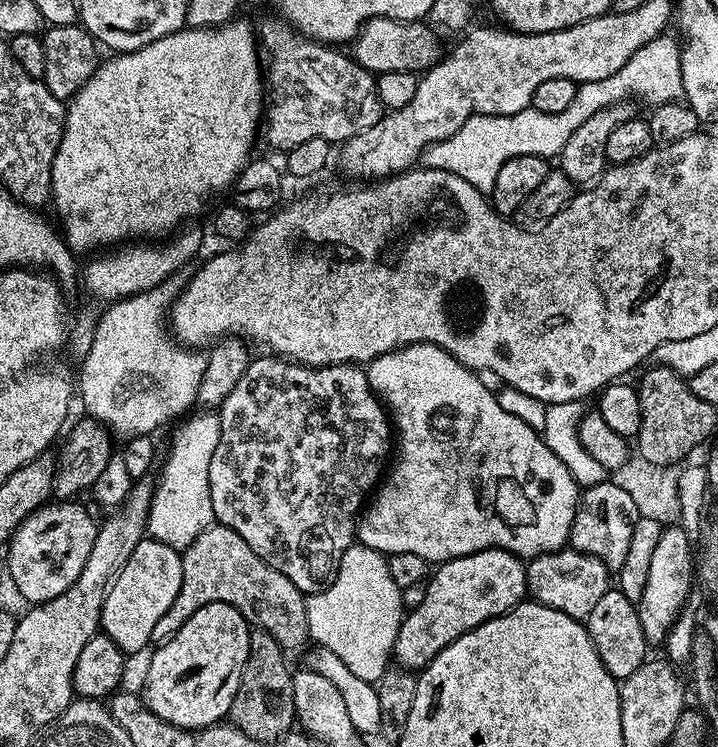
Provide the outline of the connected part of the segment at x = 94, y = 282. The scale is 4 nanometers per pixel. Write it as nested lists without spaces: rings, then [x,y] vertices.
[[[187,225],[178,235],[169,239],[165,244],[128,244],[117,250],[110,250],[93,257],[85,270],[82,270],[82,280],[87,290],[103,303],[109,304],[115,300],[123,300],[136,293],[148,292],[154,286],[160,285],[180,269],[190,258],[194,257],[202,244],[202,232]]]

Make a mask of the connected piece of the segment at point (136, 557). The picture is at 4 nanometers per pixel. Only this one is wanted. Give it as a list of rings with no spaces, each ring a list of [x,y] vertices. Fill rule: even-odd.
[[[151,538],[140,540],[126,566],[122,566],[116,581],[108,588],[100,615],[103,635],[109,636],[125,654],[149,647],[158,618],[170,610],[174,598],[178,598],[178,590],[182,590],[183,569],[184,557],[177,549]]]

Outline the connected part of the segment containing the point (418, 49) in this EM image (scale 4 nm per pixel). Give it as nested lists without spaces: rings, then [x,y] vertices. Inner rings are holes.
[[[376,16],[360,27],[360,33],[350,44],[350,55],[367,72],[379,74],[390,70],[406,70],[423,74],[442,58],[440,40],[435,28],[418,20],[395,20]]]

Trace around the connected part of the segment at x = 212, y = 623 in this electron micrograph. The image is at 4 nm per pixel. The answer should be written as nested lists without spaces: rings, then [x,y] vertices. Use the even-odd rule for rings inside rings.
[[[210,602],[155,651],[144,676],[144,705],[174,726],[203,730],[221,723],[232,711],[242,666],[250,654],[250,625],[234,606]]]

